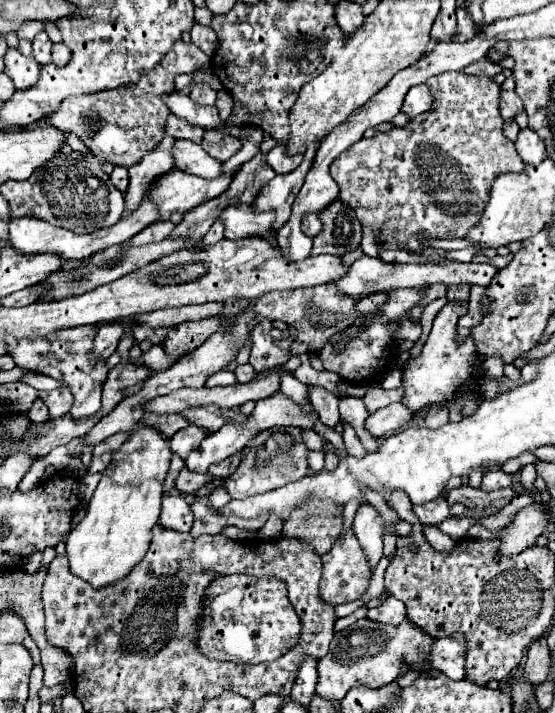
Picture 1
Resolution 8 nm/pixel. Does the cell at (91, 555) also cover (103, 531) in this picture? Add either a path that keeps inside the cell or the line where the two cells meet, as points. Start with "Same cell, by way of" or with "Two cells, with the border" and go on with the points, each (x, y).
Same cell, by way of (95, 542)

